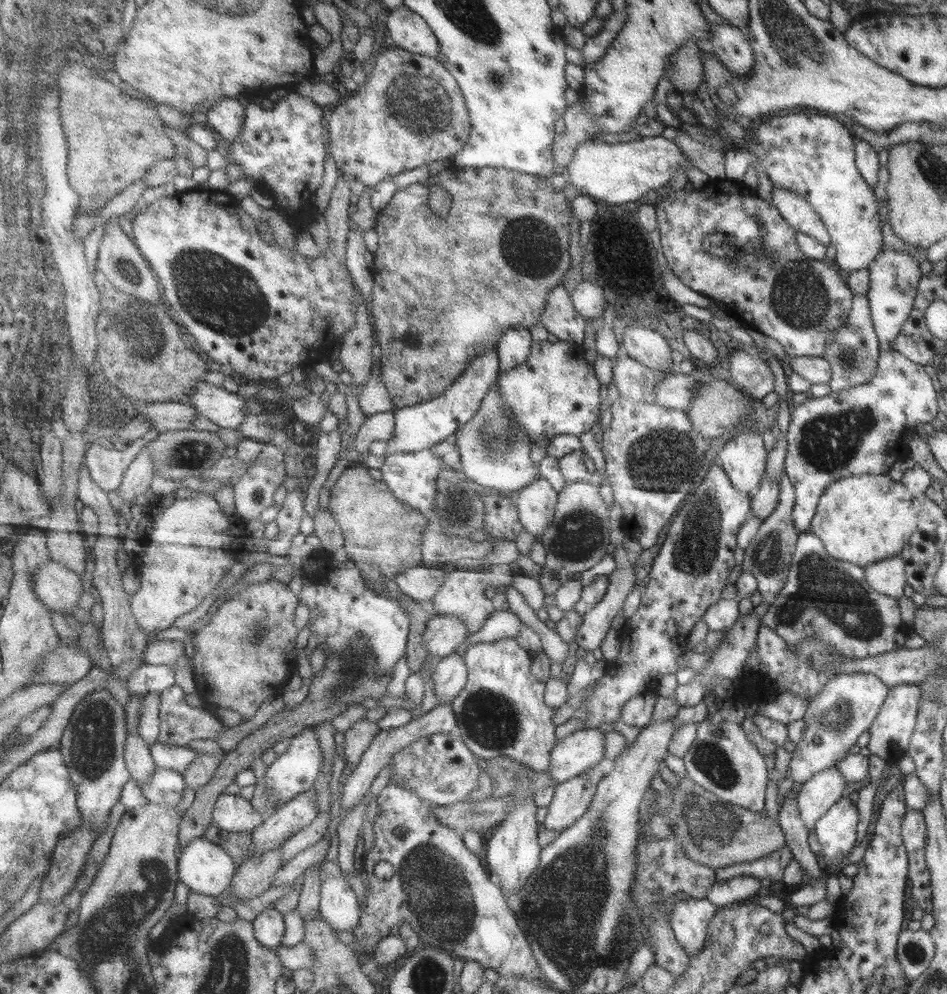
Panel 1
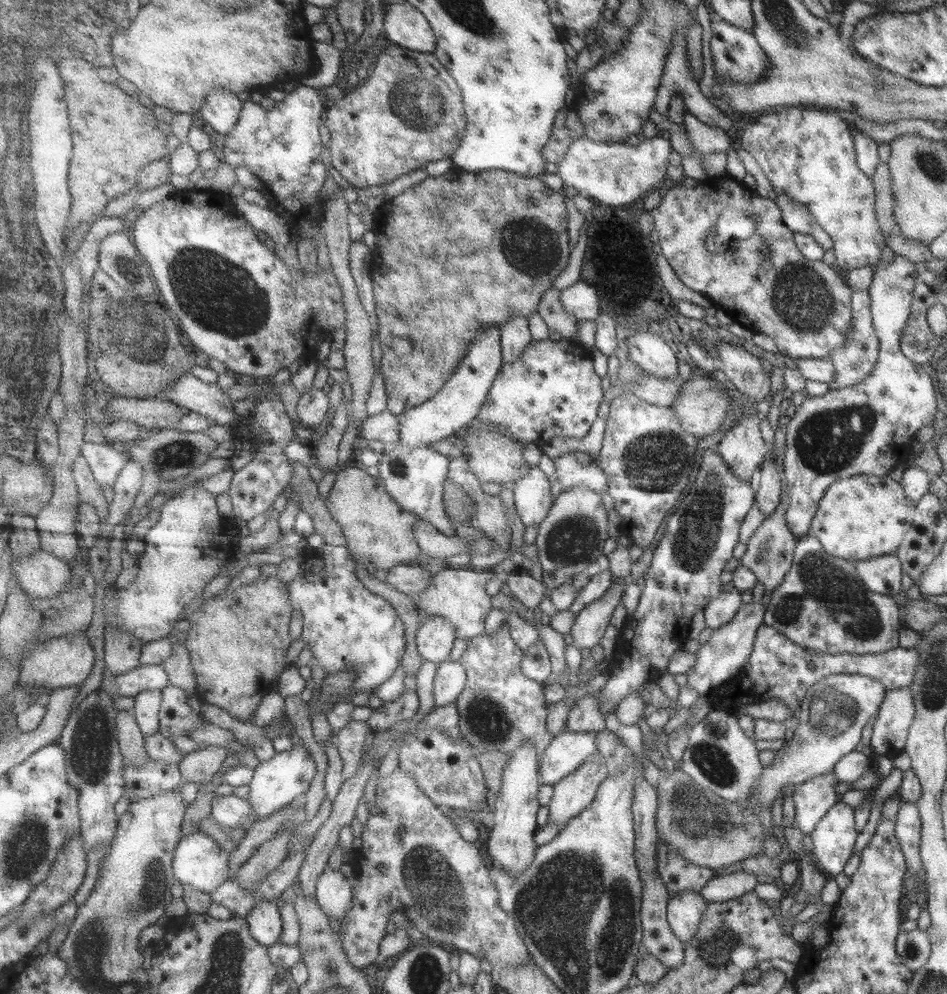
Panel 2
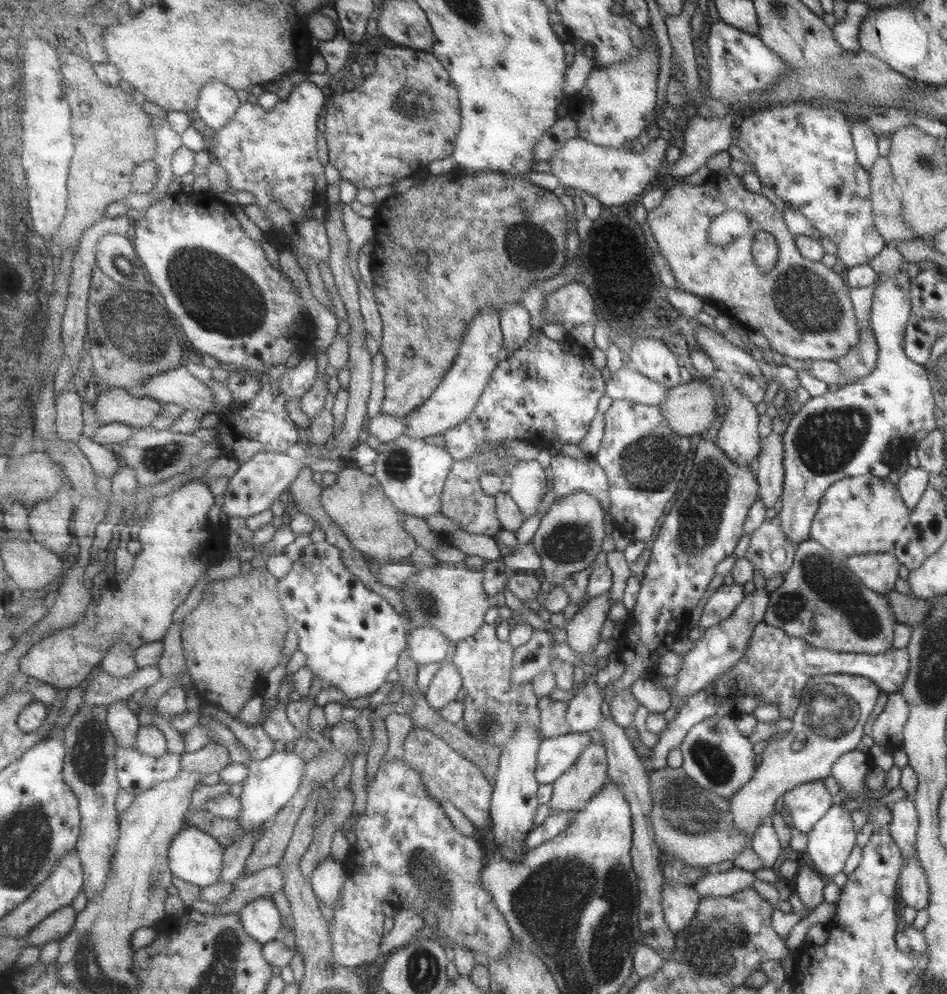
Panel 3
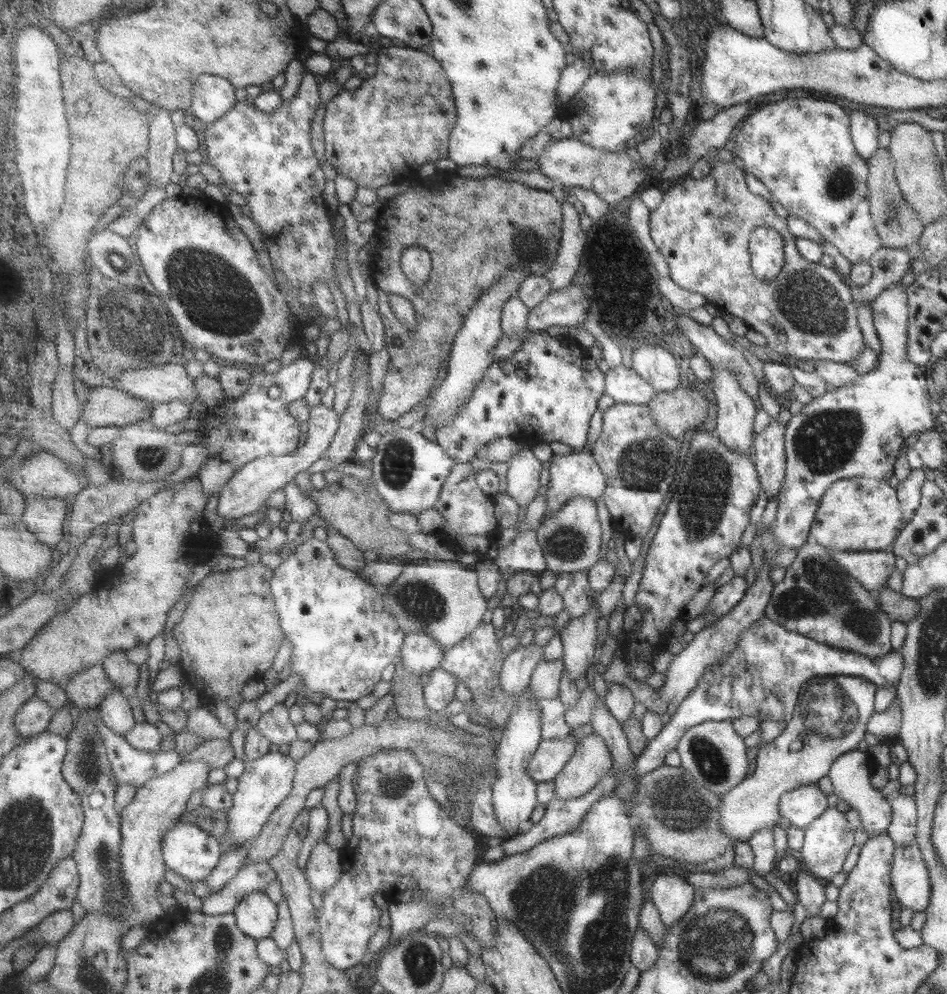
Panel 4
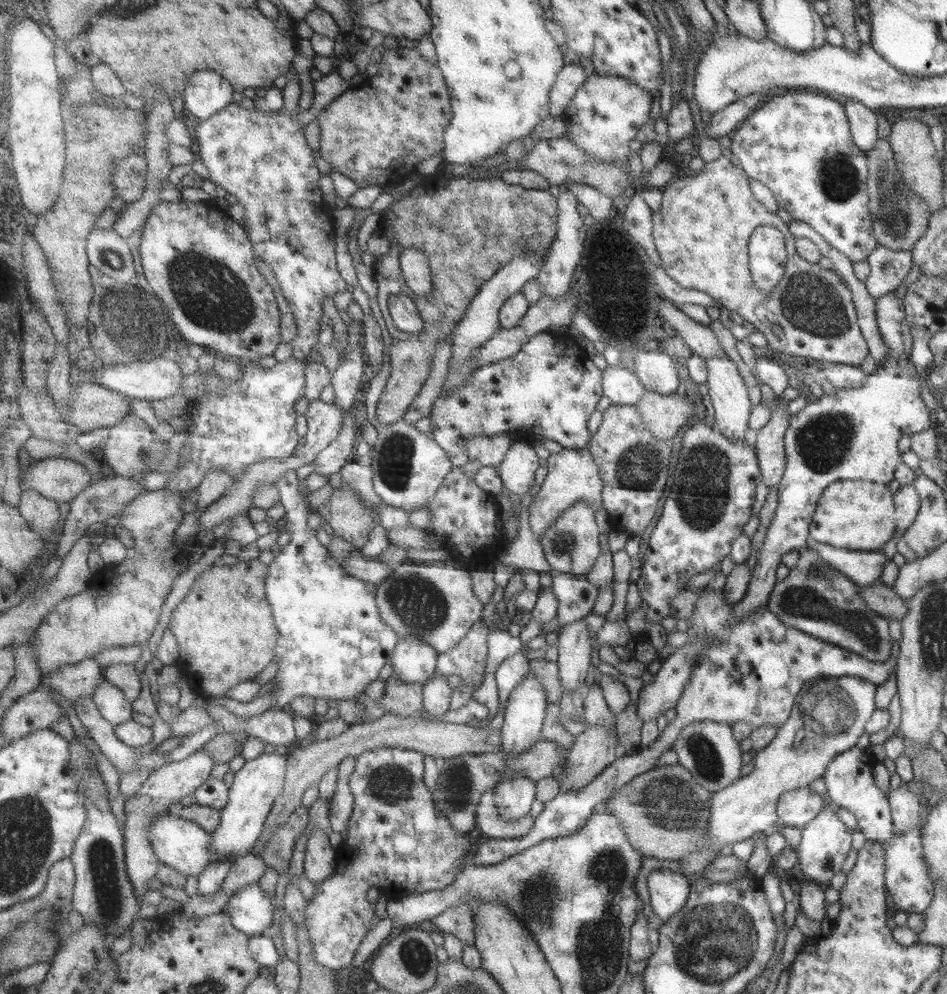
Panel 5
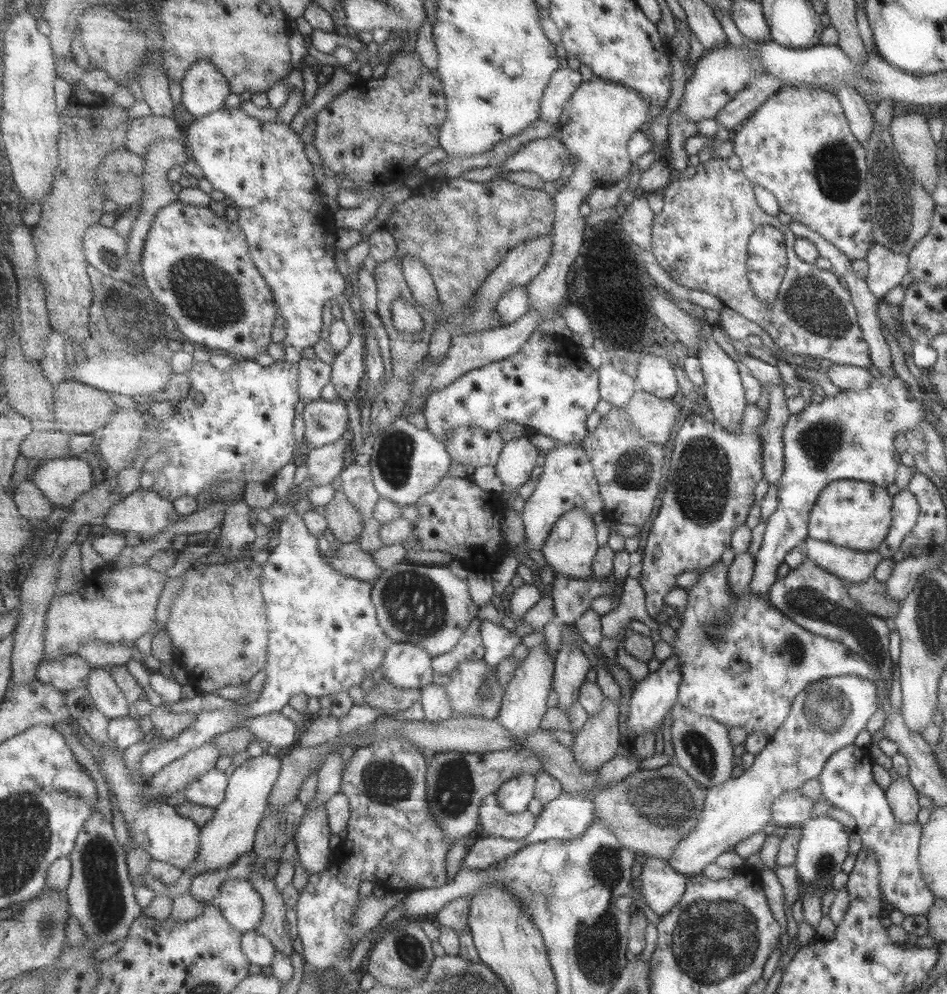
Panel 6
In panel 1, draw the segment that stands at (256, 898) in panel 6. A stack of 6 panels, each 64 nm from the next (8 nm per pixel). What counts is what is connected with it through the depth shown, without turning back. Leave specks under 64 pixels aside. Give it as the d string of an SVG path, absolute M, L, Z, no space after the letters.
M270 905L269 908L256 915L253 924L255 934L263 946L269 947L273 951L277 951L281 947L287 926L285 926L283 914L275 910L274 905Z

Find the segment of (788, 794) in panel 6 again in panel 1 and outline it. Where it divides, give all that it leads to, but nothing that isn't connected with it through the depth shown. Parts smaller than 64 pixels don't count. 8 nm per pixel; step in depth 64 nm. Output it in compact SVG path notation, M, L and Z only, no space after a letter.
M833 765L814 772L808 780L796 786L799 814L809 830L843 796L845 786L847 781Z

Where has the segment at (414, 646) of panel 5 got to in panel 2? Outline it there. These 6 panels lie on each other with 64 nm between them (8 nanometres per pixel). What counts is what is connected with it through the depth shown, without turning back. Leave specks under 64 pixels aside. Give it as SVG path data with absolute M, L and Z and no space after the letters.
M429 618L423 622L417 633L419 652L424 660L438 665L449 660L457 638L458 630L455 625L449 624L443 618Z

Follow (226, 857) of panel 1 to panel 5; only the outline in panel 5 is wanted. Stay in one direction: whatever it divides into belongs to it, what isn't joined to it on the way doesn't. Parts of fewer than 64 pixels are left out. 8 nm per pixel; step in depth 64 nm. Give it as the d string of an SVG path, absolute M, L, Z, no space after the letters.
M175 806L171 811L166 811L164 814L160 814L160 816L154 820L154 824L152 824L150 830L151 840L153 841L156 853L162 864L172 866L185 875L192 875L197 878L208 869L208 866L210 866L214 860L216 860L216 854L212 847L214 838L207 832L207 830L202 826L199 826L199 823L181 818L178 806Z

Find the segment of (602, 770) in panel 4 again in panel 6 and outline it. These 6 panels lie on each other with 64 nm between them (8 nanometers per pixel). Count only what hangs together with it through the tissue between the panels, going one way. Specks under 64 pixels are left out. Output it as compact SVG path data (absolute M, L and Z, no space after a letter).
M604 698L598 712L587 717L586 725L576 734L572 747L582 770L598 770L618 752L617 702Z

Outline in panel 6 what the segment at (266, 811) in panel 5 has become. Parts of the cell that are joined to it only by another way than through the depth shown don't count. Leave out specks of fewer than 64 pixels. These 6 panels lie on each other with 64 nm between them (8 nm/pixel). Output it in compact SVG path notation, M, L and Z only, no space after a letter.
M264 754L250 758L235 769L230 776L225 802L216 808L215 818L202 827L201 850L196 864L183 870L195 877L209 869L229 867L244 854L252 852L259 825L270 804L270 796L282 773L282 757Z

